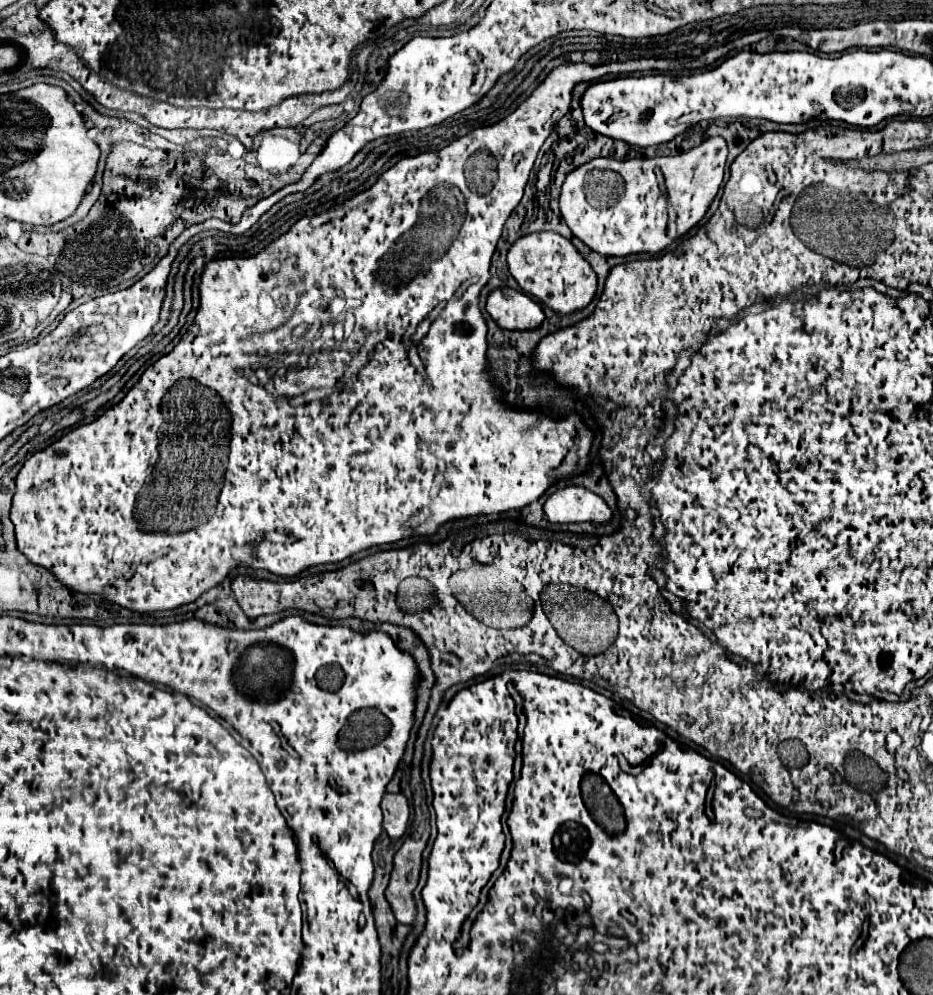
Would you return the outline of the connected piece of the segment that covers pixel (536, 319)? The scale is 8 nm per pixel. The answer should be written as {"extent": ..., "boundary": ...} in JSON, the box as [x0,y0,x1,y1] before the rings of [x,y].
{"extent":[487,290,545,330],"boundary":[[[493,290],[487,298],[487,312],[493,320],[507,330],[529,330],[537,328],[545,314],[541,306],[517,290]]]}

